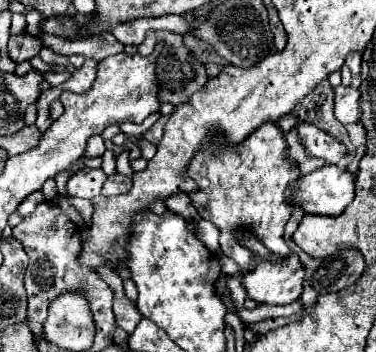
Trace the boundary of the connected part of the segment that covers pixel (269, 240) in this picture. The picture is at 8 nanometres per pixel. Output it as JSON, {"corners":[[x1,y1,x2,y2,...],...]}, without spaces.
{"corners":[[264,123,264,127,252,131,252,135,236,147,224,143,220,131,212,131,212,135,204,137,202,149,192,157,186,175,192,177,198,187,190,193,198,215,220,227,222,253,234,259,244,273,256,255,236,239,242,227,256,233,272,253,288,257,290,249,284,241,284,225,292,213,292,207,288,205,288,189,300,177,300,169,288,155,288,143,276,123]]}

